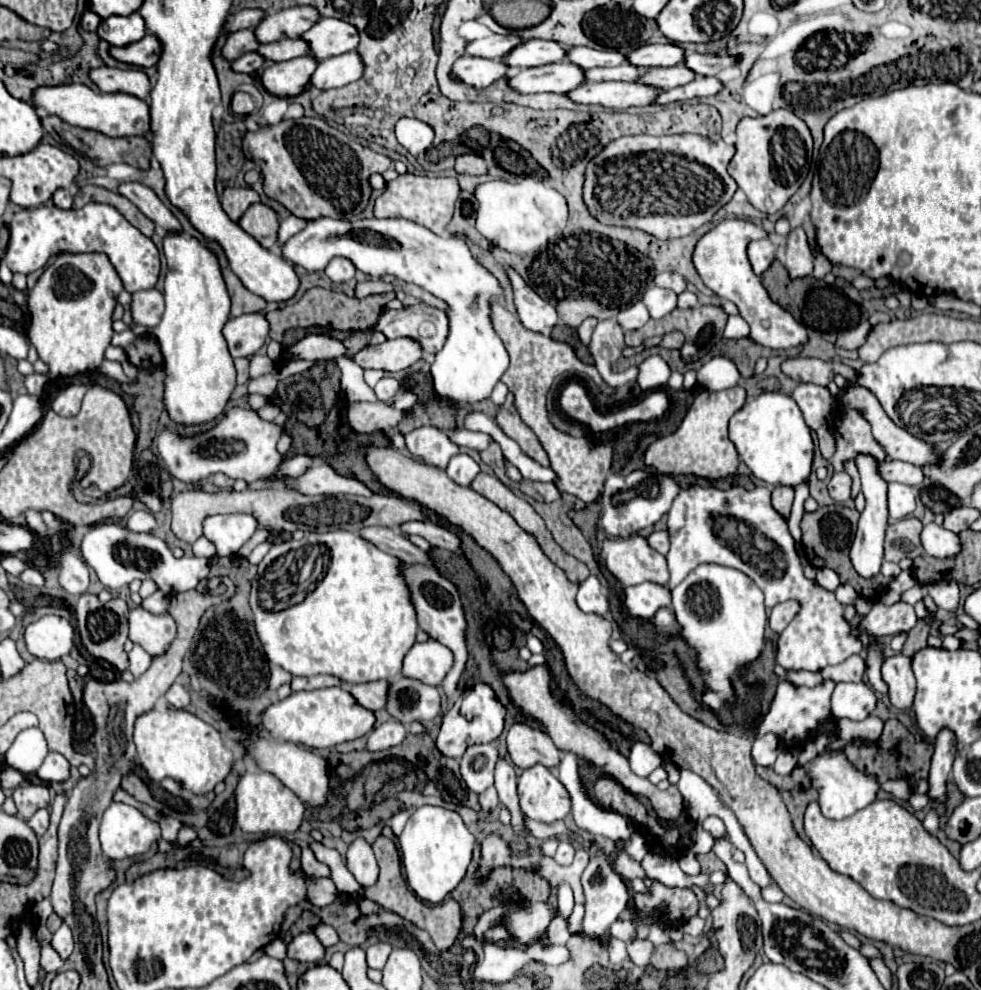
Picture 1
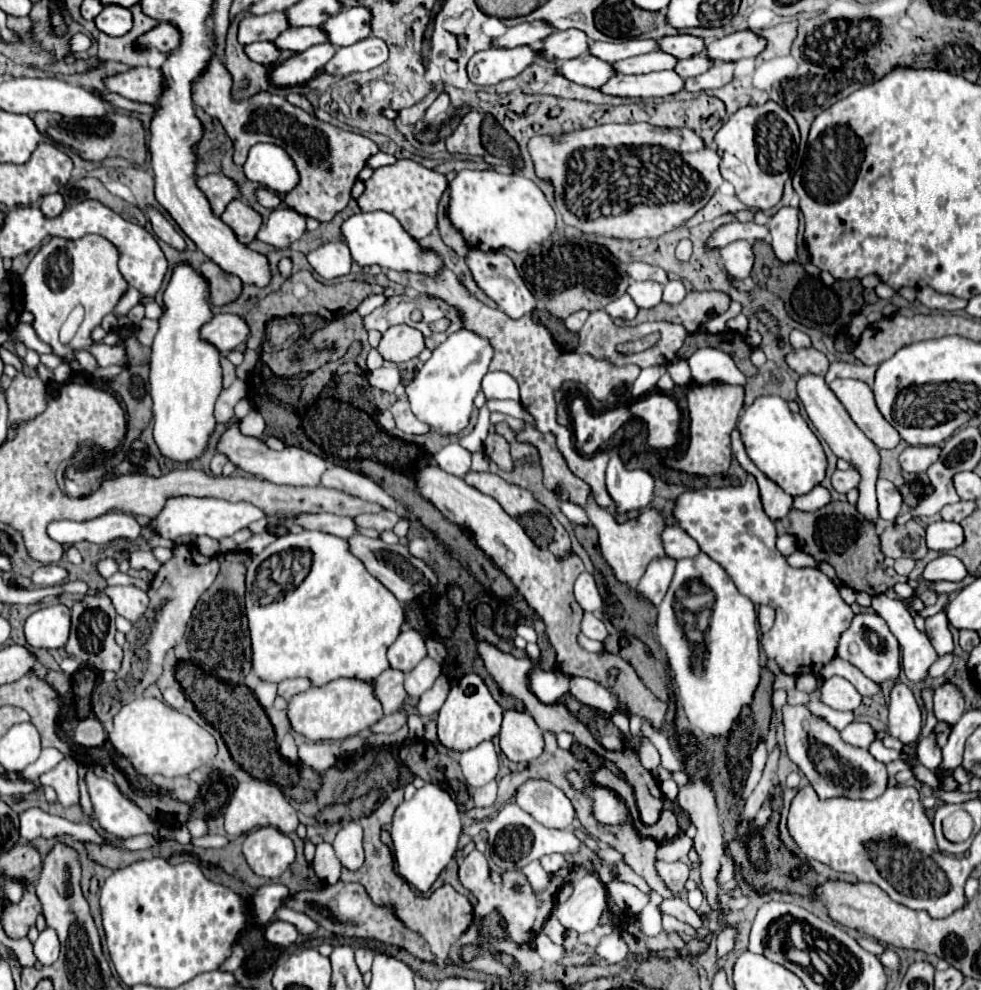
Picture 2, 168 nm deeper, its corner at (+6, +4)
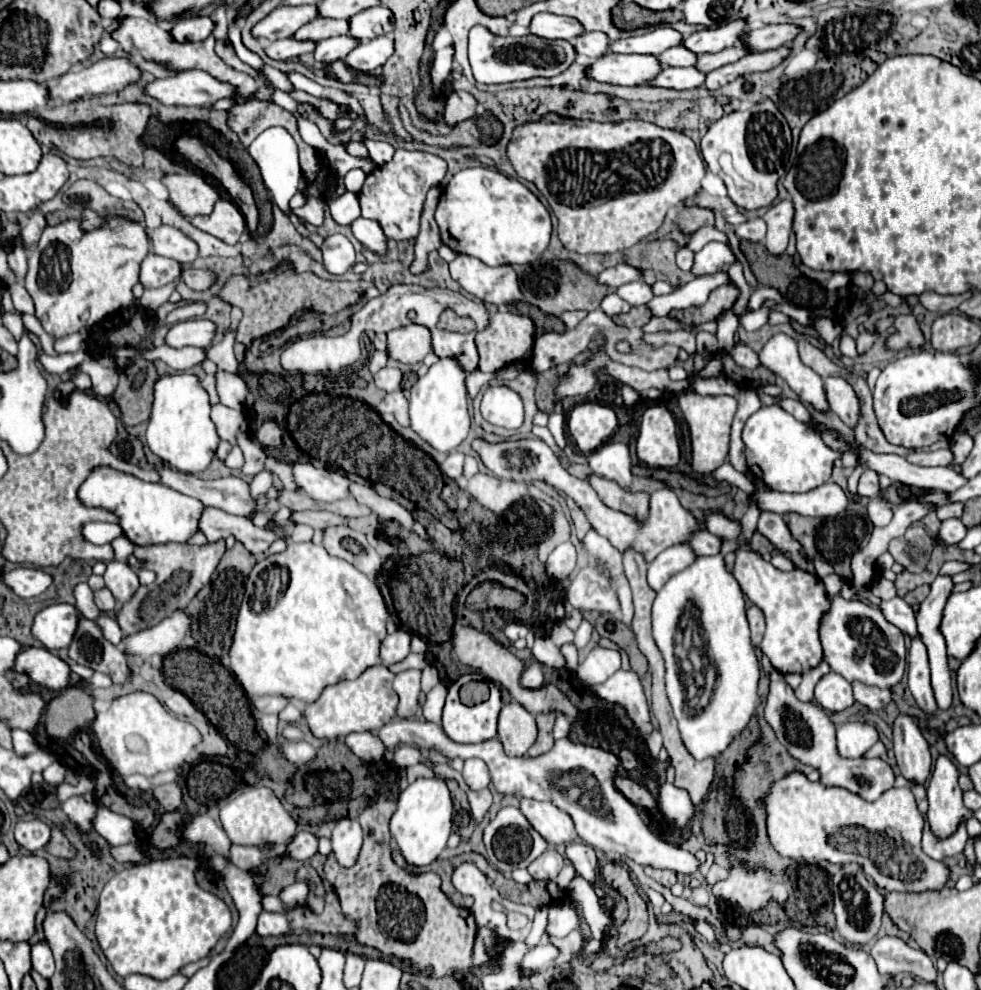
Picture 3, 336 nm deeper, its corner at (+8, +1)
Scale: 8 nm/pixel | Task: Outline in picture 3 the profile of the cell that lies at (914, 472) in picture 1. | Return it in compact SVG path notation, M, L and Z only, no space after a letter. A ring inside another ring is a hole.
M950 448L944 450L918 450L908 456L908 462L914 462L918 466L950 466L954 454Z

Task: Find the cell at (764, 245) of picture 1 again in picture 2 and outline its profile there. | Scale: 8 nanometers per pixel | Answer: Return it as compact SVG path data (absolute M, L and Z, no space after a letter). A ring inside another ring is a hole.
M734 241L724 251L720 251L720 263L724 263L724 271L736 279L746 279L754 265L754 251L752 243L748 241Z

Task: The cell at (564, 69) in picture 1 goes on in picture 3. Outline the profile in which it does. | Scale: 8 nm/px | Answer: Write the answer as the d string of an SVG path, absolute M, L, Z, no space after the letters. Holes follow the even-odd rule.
M608 52L590 64L588 74L598 82L638 86L648 84L662 72L658 56L652 54L614 54Z

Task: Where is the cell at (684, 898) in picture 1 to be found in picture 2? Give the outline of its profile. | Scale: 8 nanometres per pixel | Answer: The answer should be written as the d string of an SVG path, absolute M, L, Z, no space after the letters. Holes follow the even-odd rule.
M656 861L656 871L664 885L672 891L674 897L682 897L686 893L684 885L688 881L688 865L682 861L666 863L666 861Z

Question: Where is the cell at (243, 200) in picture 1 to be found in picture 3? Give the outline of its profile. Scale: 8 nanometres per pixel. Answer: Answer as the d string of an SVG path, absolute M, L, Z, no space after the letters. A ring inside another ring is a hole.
M194 172L164 174L162 182L168 188L168 200L188 218L196 214L210 214L214 202L220 198L216 188Z

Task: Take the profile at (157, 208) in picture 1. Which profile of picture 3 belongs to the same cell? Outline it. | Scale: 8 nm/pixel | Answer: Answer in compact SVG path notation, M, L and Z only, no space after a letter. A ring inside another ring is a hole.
M160 226L152 232L152 246L154 254L178 260L182 266L192 264L198 258L198 244L182 234L178 228Z

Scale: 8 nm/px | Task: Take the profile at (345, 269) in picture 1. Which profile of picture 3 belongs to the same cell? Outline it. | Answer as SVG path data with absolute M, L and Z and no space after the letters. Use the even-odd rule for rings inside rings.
M342 234L328 236L322 244L322 252L324 252L324 266L330 274L344 274L356 262L354 246Z

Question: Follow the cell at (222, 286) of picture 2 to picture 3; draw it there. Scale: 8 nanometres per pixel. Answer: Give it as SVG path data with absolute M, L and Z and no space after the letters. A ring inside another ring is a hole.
M182 268L182 280L192 290L206 290L214 282L214 276L210 272L206 272L206 270Z

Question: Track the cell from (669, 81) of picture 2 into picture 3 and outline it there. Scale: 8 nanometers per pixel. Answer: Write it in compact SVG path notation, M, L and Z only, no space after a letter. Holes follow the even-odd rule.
M690 66L690 68L664 68L662 74L658 74L658 78L654 78L654 82L650 82L652 86L662 86L662 88L674 88L674 90L688 90L688 88L698 88L704 86L706 74L700 72L698 68Z

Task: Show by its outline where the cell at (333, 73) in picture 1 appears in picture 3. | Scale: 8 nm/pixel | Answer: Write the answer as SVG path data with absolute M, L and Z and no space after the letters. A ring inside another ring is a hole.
M378 36L372 40L366 40L362 46L354 48L344 62L360 72L372 72L394 54L394 40L390 36Z

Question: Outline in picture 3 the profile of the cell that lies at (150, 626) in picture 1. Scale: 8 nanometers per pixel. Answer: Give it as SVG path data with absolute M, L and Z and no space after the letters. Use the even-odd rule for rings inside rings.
M118 560L108 562L108 568L104 572L104 582L114 594L118 604L126 602L126 598L132 598L134 590L140 586L136 572L126 562L118 562Z

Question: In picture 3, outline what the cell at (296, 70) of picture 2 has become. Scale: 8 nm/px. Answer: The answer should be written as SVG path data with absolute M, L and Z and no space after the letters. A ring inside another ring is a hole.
M334 36L334 38L326 38L320 40L316 46L316 60L320 62L334 62L334 60L342 60L348 56L348 52L352 52L356 46L360 46L362 40L354 38L354 36Z

